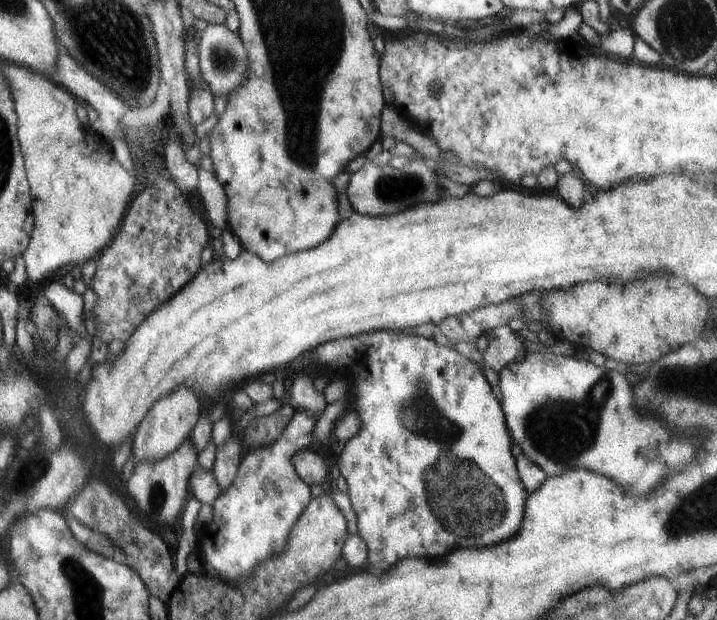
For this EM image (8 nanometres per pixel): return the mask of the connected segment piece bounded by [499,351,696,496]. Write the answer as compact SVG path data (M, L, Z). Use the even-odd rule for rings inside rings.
M552 351L527 353L523 360L500 370L499 381L501 407L511 439L547 477L576 468L588 468L608 476L622 490L640 496L654 490L670 470L678 470L694 458L696 440L680 440L664 430L658 420L640 416L632 406L632 388L628 380L622 374L612 372L612 366L597 367L584 354L567 357Z

